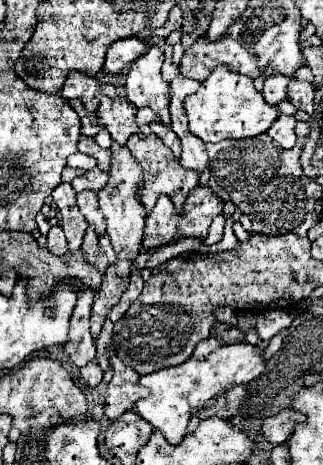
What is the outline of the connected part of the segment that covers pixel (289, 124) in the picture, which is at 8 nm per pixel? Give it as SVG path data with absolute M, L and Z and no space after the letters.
M280 115L278 121L272 123L272 127L268 129L268 135L280 143L282 149L292 149L298 141L296 133L294 133L294 127L296 127L296 119L290 117L290 115Z

